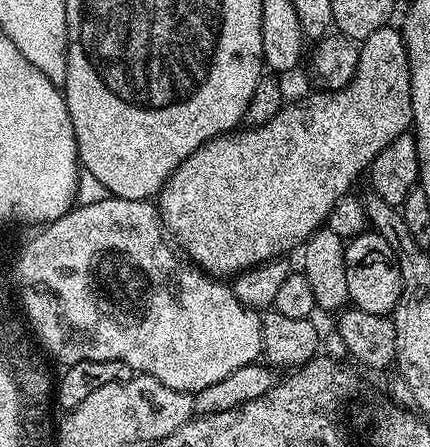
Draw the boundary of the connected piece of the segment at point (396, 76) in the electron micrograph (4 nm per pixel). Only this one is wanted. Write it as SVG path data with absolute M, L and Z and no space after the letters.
M389 24L378 28L368 38L359 43L360 55L358 68L354 72L354 80L346 84L346 88L331 92L316 92L309 98L300 98L297 102L289 101L278 111L272 119L261 126L248 126L237 129L235 132L219 134L218 137L203 142L193 154L178 169L168 177L160 188L158 195L158 209L161 223L169 235L174 239L175 245L186 255L187 261L195 264L203 273L212 275L217 280L228 280L233 276L250 270L253 266L261 266L264 262L283 259L292 249L303 247L304 243L327 223L331 209L338 203L340 197L349 193L360 173L367 171L372 162L398 136L409 133L412 126L412 97L410 96L410 64L408 63L408 49L404 43L403 33L395 30L395 25Z

